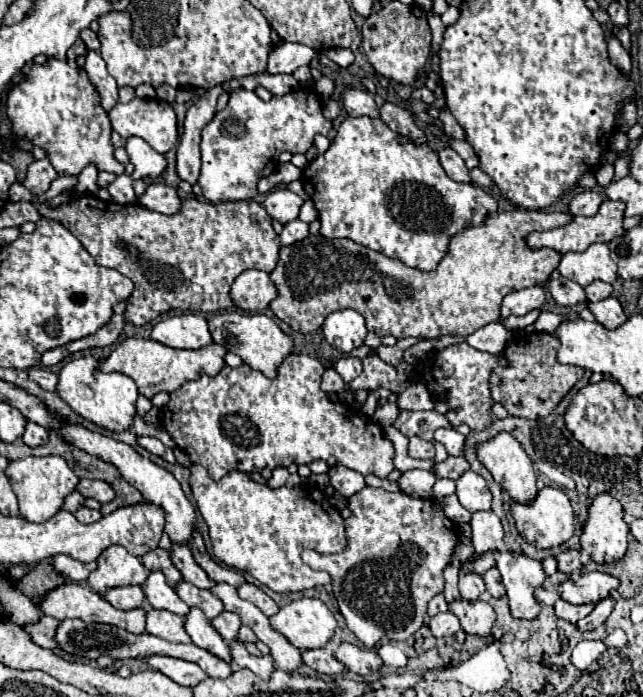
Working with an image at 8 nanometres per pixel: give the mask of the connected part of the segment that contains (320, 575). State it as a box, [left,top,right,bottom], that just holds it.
[191,464,345,594]

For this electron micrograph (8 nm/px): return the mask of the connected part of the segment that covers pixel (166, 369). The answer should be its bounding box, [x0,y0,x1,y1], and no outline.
[99,338,227,398]

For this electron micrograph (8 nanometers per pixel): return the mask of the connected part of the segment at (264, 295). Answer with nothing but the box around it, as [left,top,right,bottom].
[231,270,277,312]

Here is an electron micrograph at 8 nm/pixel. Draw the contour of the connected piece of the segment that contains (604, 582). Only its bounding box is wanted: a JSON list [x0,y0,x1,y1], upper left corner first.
[557,572,619,604]

